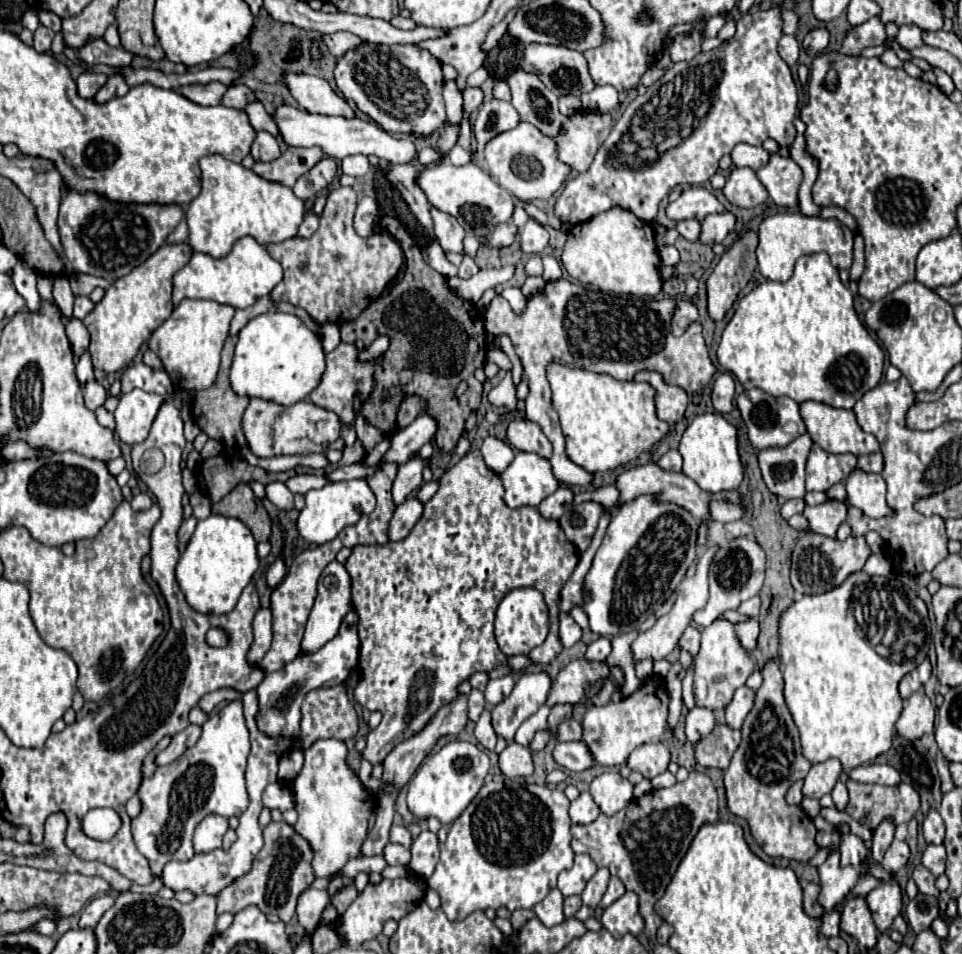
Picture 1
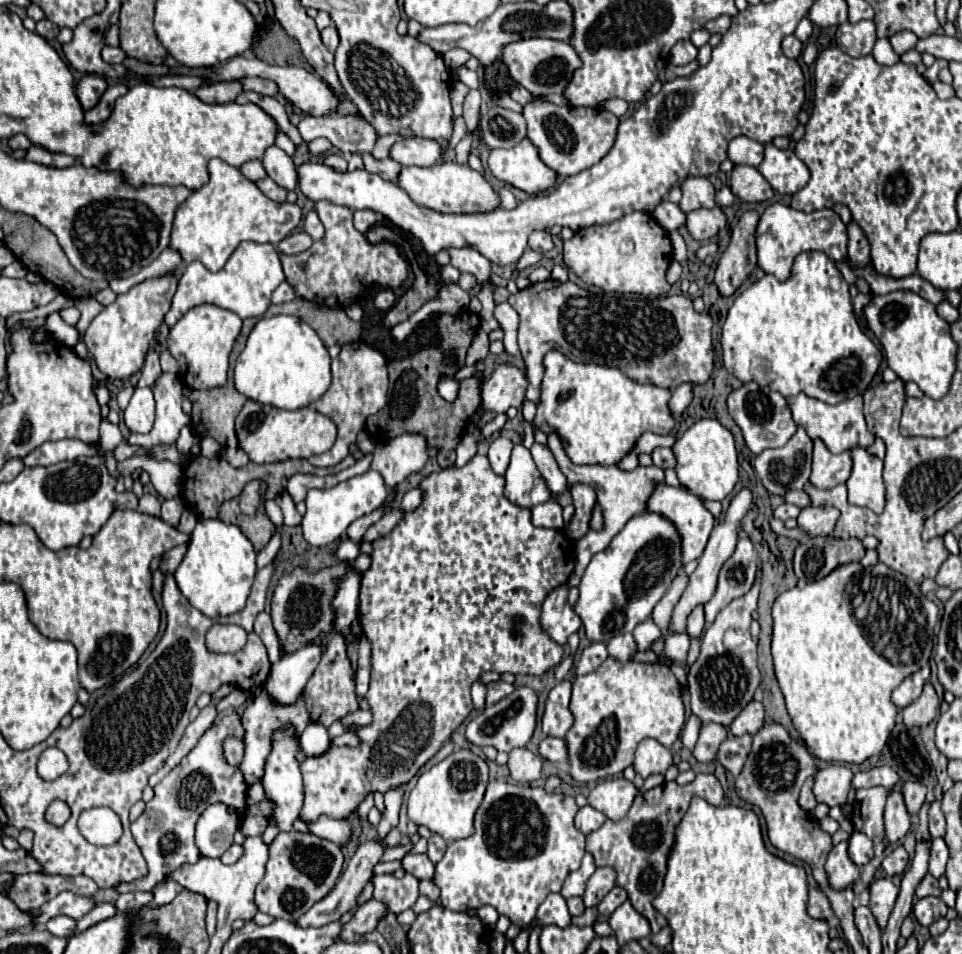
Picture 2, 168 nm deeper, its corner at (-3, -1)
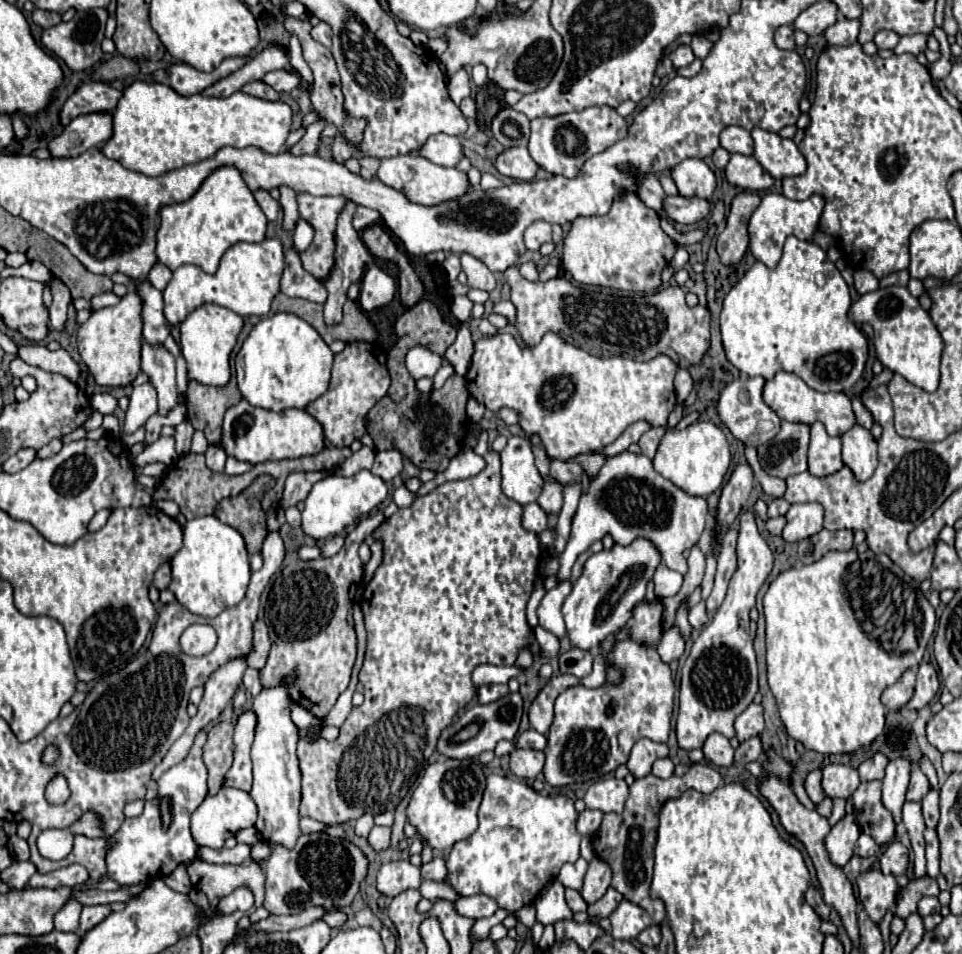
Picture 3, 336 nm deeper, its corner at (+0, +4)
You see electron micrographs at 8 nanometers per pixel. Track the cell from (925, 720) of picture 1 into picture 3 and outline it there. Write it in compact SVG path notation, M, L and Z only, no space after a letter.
M930 663L920 665L918 677L916 677L916 691L914 691L914 697L908 701L906 707L920 711L922 707L926 707L932 701L938 687L940 687L938 685L938 675L936 675L934 667Z

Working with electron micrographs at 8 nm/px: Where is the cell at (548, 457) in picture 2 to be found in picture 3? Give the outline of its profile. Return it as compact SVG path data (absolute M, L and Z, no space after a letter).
M546 481L542 495L538 497L538 503L548 513L560 513L560 509L562 509L562 487L560 487L560 483Z

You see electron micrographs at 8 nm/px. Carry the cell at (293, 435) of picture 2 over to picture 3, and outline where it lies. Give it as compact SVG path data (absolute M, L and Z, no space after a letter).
M242 399L238 405L226 411L222 447L228 455L234 455L238 461L246 463L294 459L320 453L324 449L324 431L322 425L306 409L284 409L274 413L268 409L252 407L246 399Z

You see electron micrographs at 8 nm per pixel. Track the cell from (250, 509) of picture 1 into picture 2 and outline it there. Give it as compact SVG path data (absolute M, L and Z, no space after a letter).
M259 482L247 484L239 496L227 500L219 510L219 518L227 524L239 526L241 532L251 540L255 552L263 550L275 532L275 526L263 508Z

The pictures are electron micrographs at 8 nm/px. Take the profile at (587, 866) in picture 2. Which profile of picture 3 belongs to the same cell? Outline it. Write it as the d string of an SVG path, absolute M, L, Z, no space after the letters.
M580 857L576 863L566 863L566 865L560 869L558 881L560 881L564 887L570 887L570 889L580 891L580 889L582 889L584 875L586 875L586 869L588 869L588 861Z

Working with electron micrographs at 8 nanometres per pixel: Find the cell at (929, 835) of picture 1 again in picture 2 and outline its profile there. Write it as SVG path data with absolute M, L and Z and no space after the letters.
M935 800L929 808L929 832L933 838L945 836L945 816L941 812L941 802Z

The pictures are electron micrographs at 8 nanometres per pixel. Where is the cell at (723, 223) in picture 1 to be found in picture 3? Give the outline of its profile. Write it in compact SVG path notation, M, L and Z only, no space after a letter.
M666 197L664 199L666 215L676 223L698 223L710 213L710 203L704 199L686 199L686 197Z

